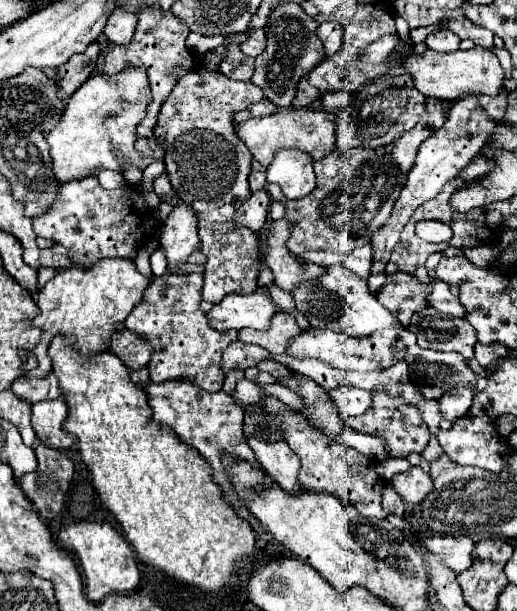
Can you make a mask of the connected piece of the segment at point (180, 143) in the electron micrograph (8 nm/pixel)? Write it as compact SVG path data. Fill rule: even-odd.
M184 72L164 100L154 128L154 136L164 144L166 176L172 190L198 218L200 250L208 256L202 298L212 304L222 302L228 294L252 294L258 288L258 234L234 222L236 208L252 194L248 188L252 154L232 132L232 114L262 100L264 92L252 82L238 82L222 72Z

